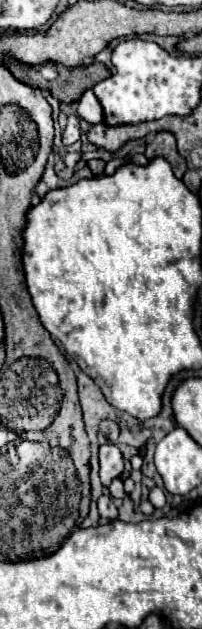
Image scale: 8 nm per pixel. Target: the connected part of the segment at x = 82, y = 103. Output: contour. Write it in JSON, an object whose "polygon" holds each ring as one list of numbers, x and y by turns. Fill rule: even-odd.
{"polygon":[[86,91,82,95,82,99,78,101,78,117,84,119,90,125,96,125,96,123,102,121,102,117,104,117,102,109,100,109,100,103,96,101,92,91]]}

